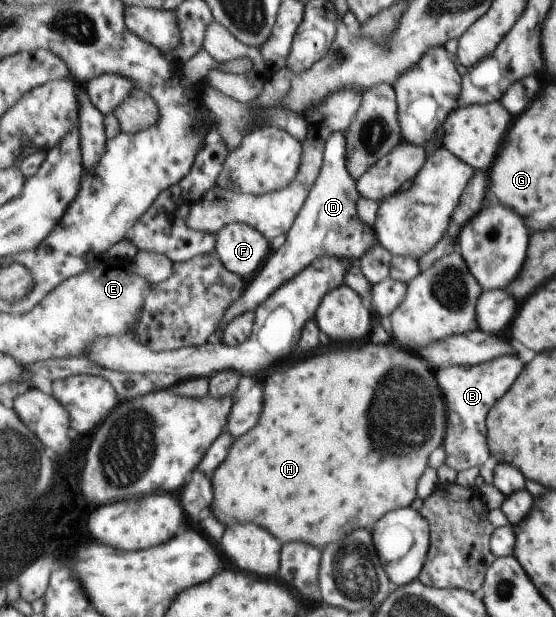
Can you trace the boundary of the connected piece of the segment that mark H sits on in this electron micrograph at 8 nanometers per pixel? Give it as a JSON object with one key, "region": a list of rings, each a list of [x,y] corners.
{"region":[[[393,340],[387,345],[363,343],[359,347],[325,351],[325,353],[317,353],[309,359],[297,361],[287,369],[275,371],[265,381],[265,387],[263,387],[263,411],[261,411],[259,423],[253,427],[251,433],[245,433],[239,439],[235,439],[225,461],[213,473],[211,479],[213,499],[210,506],[213,516],[225,525],[239,523],[239,521],[251,521],[251,523],[257,523],[257,525],[269,529],[279,541],[305,541],[305,543],[311,543],[321,549],[327,543],[345,537],[353,529],[359,529],[359,527],[363,529],[365,525],[367,525],[365,529],[370,529],[374,523],[377,523],[383,515],[390,511],[409,507],[417,497],[416,487],[423,472],[427,469],[429,455],[444,440],[447,423],[446,405],[434,376],[435,367],[431,366],[429,369],[431,364],[427,360],[414,352],[411,353],[407,349],[397,347],[395,343],[397,342]]]}

